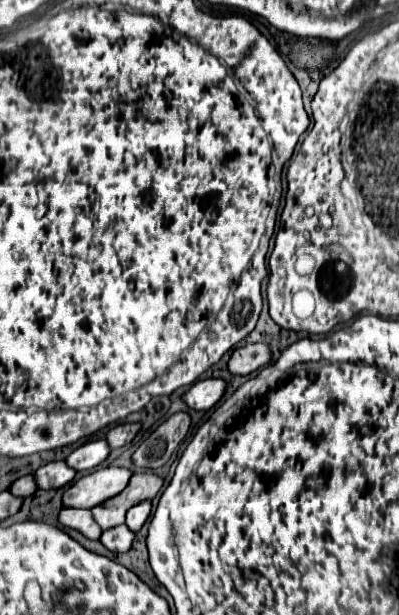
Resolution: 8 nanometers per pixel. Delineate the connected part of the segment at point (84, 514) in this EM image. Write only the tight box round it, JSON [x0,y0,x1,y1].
[59,509,101,539]

